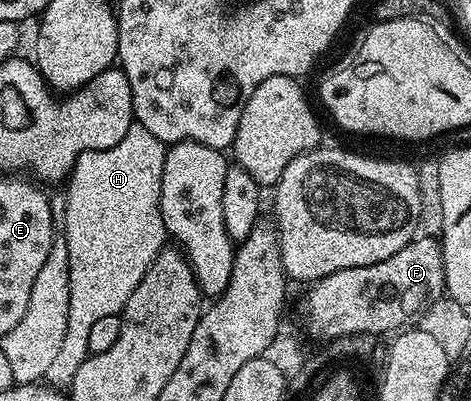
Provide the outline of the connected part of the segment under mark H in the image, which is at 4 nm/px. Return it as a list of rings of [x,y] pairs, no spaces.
[[[134,122],[116,146],[109,146],[108,150],[81,152],[76,158],[64,189],[68,242],[68,330],[44,377],[47,385],[69,385],[71,376],[80,370],[80,362],[90,355],[88,334],[92,325],[100,318],[121,314],[128,298],[132,298],[132,290],[140,286],[140,278],[148,274],[148,266],[152,266],[154,259],[167,247],[168,237],[160,210],[160,178],[164,174],[166,149],[167,145],[162,144],[156,134],[148,134],[142,124]]]

